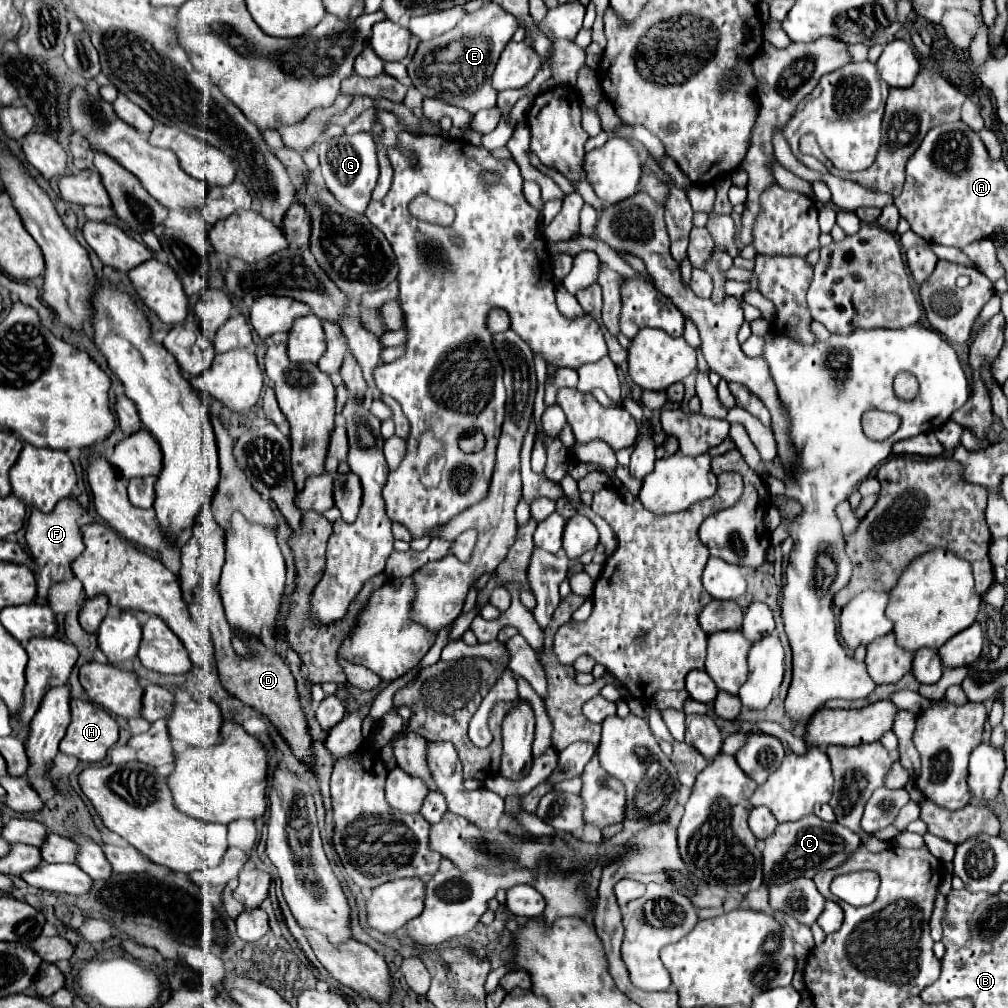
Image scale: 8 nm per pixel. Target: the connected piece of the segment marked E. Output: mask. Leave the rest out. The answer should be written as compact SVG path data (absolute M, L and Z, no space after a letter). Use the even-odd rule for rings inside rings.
M485 2L473 14L467 14L457 28L441 38L421 42L411 64L407 66L413 86L429 98L439 98L447 104L455 104L471 114L493 108L497 92L491 88L491 74L495 64L517 30L517 20L513 14L503 10L499 4Z

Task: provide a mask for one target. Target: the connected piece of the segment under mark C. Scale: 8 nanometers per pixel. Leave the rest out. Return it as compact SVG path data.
M811 814L799 822L779 824L773 836L763 840L763 884L769 888L773 882L793 882L795 878L813 878L821 870L841 864L859 844L857 832L847 830L839 822L825 822Z

